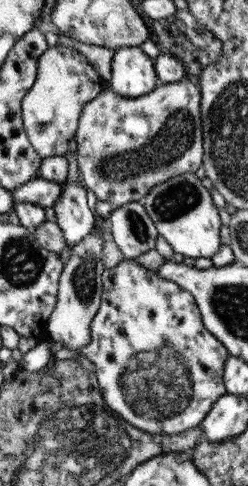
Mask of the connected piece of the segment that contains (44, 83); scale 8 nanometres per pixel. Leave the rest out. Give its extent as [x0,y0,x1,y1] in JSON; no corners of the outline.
[20,44,109,158]

